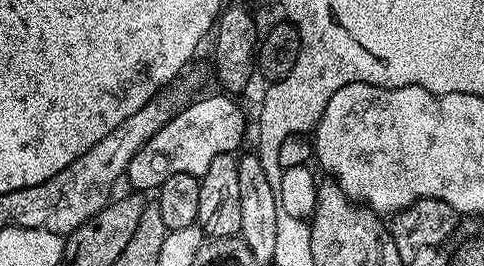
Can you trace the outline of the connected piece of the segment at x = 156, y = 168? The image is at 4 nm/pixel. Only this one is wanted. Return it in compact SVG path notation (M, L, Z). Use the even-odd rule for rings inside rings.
M215 92L209 98L203 96L197 97L182 112L178 112L178 116L174 116L174 120L170 120L170 124L166 124L166 128L162 128L162 132L155 134L148 143L130 160L126 171L126 182L129 182L131 189L136 192L155 191L166 180L170 180L170 176L175 174L194 174L202 175L206 172L206 168L210 168L210 160L214 160L214 156L222 156L230 154L241 149L240 141L244 138L244 114L240 111L240 106L235 97L229 96L224 92Z

